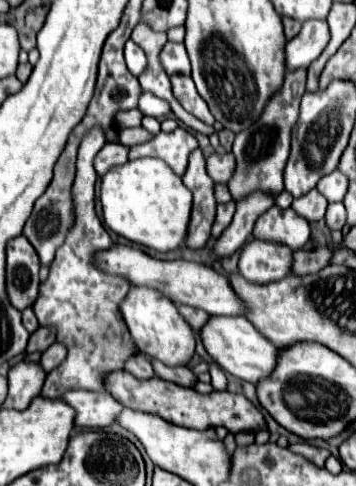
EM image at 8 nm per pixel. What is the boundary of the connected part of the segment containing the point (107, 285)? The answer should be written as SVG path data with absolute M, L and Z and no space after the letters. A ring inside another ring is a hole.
M99 127L91 129L77 157L77 175L73 185L73 201L75 201L75 225L69 229L65 243L57 249L57 255L51 263L49 277L39 287L39 297L33 303L33 311L39 319L39 325L57 327L57 341L67 345L67 359L53 369L43 385L41 395L49 399L59 399L63 393L71 389L87 389L87 391L103 391L103 373L111 373L123 369L127 357L137 351L131 341L129 329L119 313L119 301L127 295L131 287L123 277L113 277L101 273L91 265L91 257L95 251L109 249L113 245L109 233L103 223L95 215L93 209L93 193L97 173L93 169L93 159L99 149L105 145L105 135Z

